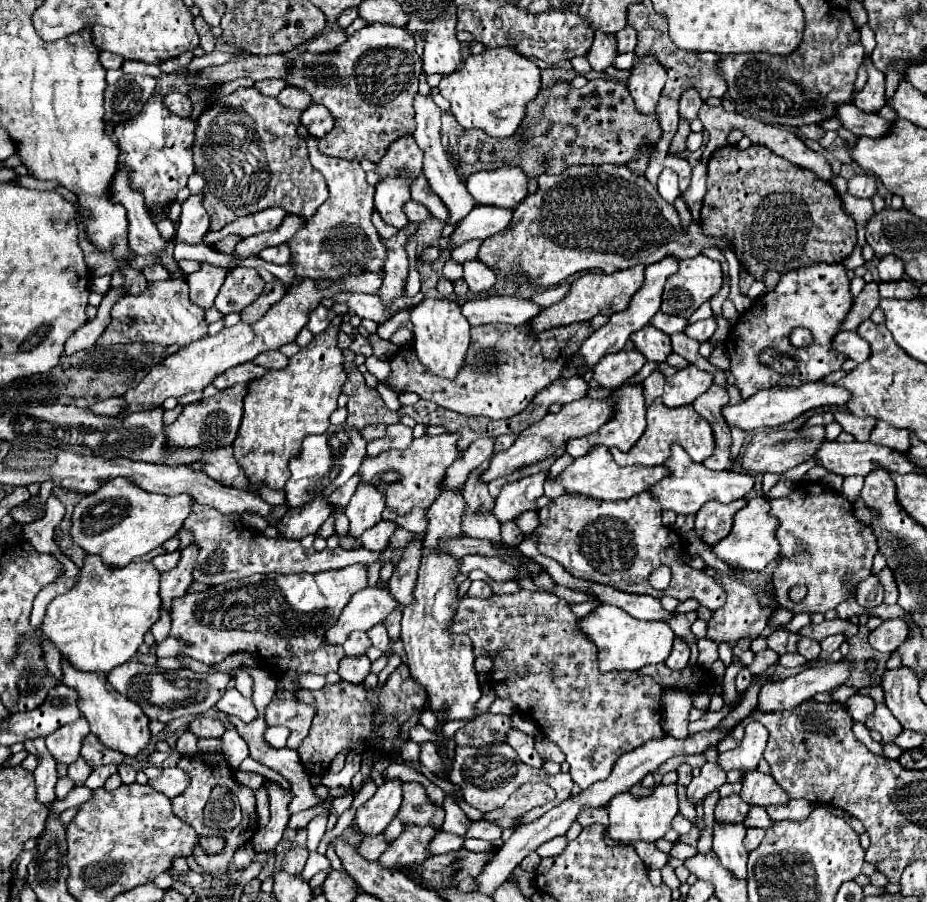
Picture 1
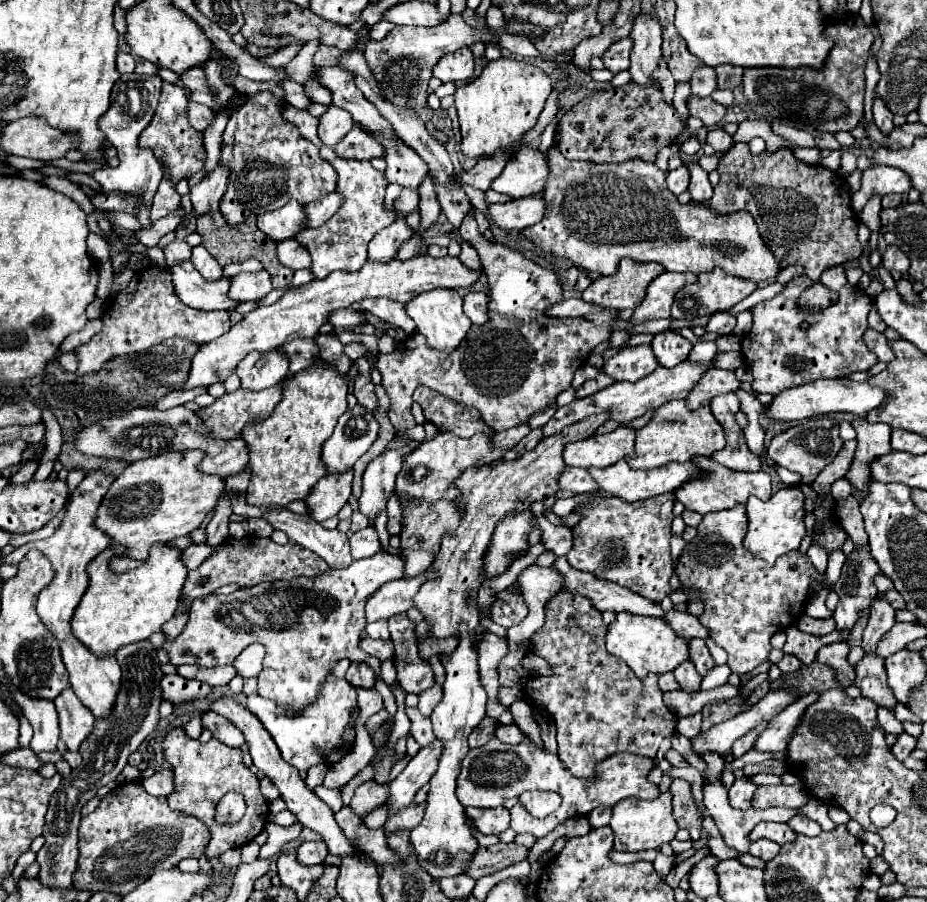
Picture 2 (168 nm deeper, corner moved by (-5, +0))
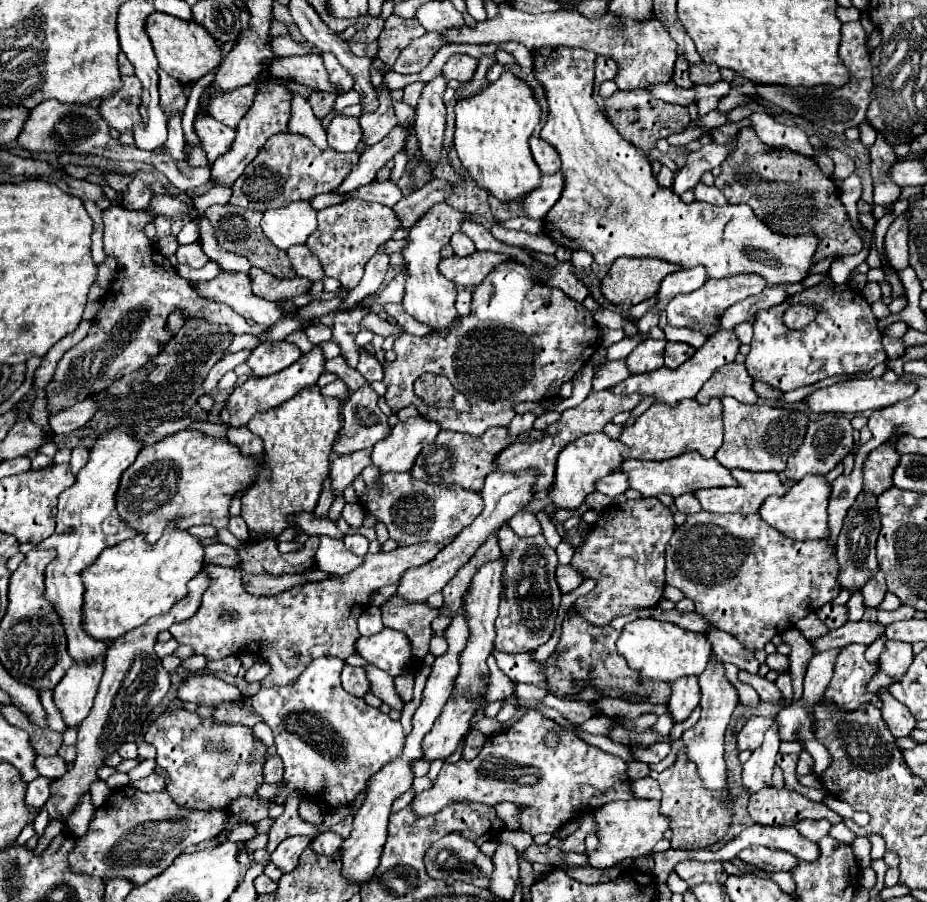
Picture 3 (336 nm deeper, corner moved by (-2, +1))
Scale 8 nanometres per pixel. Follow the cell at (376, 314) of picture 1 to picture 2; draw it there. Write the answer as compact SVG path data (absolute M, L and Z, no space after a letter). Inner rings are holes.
M367 299L367 301L361 301L359 303L365 311L373 313L375 317L395 325L395 327L401 327L405 329L407 333L413 333L415 331L415 323L411 319L407 319L407 313L403 309L401 303L395 303L395 301L387 301L387 299Z

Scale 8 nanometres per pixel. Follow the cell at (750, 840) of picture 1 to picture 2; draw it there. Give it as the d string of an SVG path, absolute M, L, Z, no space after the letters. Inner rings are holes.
M755 841L755 843L751 843L749 853L759 857L759 859L763 859L763 861L771 861L779 853L779 849L781 847L775 845L773 841Z

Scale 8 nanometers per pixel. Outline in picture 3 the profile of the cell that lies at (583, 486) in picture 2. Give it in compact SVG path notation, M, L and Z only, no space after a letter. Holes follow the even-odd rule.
M620 472L618 474L608 474L608 476L600 478L600 480L596 480L596 490L610 496L610 498L614 498L614 496L622 494L624 490L628 490L628 480Z

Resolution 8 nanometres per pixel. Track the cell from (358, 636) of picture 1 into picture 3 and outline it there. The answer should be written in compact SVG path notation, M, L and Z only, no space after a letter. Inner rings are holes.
M384 628L382 632L360 638L356 652L370 664L386 670L390 676L400 676L410 668L410 642L402 632Z

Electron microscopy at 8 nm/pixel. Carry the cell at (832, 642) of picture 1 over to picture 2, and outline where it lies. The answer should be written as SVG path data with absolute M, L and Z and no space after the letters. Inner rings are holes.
M855 547L847 557L839 581L833 585L833 591L839 595L839 603L835 609L837 629L853 629L859 611L867 609L869 603L877 597L875 577L881 573L875 557L871 555L871 547Z

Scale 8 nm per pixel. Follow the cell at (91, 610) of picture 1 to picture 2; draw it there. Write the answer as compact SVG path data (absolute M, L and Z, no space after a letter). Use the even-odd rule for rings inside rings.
M155 543L145 563L137 569L113 573L109 569L109 561L113 557L123 557L123 553L125 547L115 545L91 561L87 569L89 587L71 619L75 637L95 655L115 653L123 645L149 639L151 633L161 631L161 625L169 621L177 609L179 595L187 577L187 567L181 563L181 551L169 543Z

